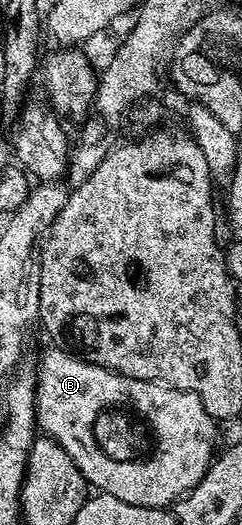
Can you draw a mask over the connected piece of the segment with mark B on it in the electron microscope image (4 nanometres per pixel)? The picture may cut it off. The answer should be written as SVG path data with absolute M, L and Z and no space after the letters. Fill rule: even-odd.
M51 347L44 353L40 361L40 370L35 370L36 415L38 425L47 436L55 439L64 448L66 455L74 459L74 463L88 481L93 490L108 494L114 499L122 499L122 503L130 503L138 507L163 509L181 500L197 483L204 478L208 468L212 466L212 436L216 433L217 422L206 411L202 399L185 389L170 387L154 387L137 377L124 377L103 363L85 361L81 356L64 347ZM120 397L132 397L140 405L140 409L148 409L148 417L156 421L155 433L160 433L160 457L152 461L152 465L112 465L112 461L104 461L100 453L96 453L96 445L92 445L92 433L88 433L88 421L96 417L96 409L104 405L104 401L120 401Z

